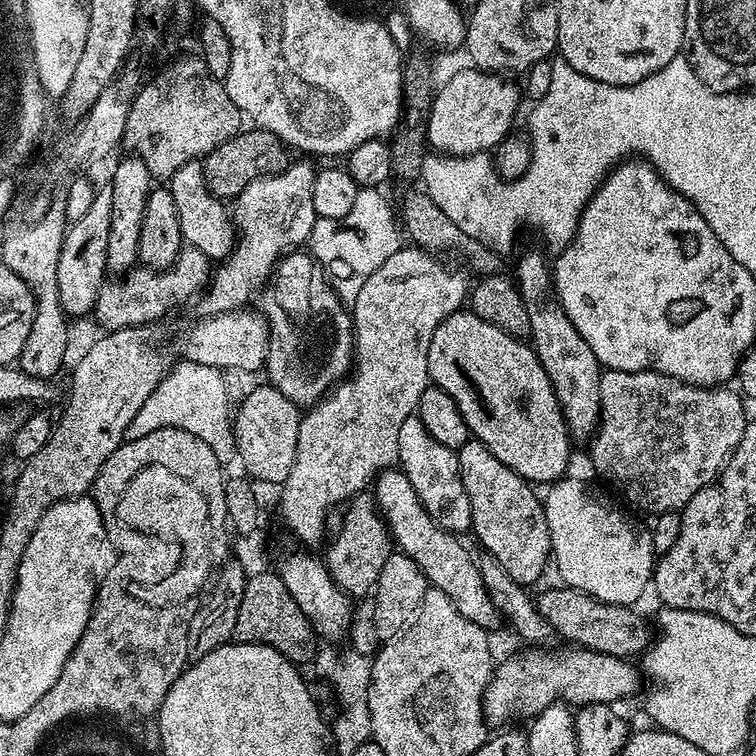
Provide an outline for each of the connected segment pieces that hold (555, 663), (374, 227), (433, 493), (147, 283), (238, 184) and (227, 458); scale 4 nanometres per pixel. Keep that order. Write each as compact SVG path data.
M532 646L527 649L529 652L512 656L509 660L504 660L501 664L499 661L495 665L492 681L484 691L484 719L489 725L511 725L515 716L527 721L546 710L546 706L561 702L569 706L616 706L619 705L619 700L624 700L639 690L642 676L635 663L618 656L591 652L589 648L560 647L564 648L547 652L547 647Z
M361 188L358 198L354 198L354 207L346 218L317 218L310 241L311 255L324 267L324 272L332 282L340 299L351 302L358 298L358 290L362 290L362 282L402 247L402 232L399 227L392 228L394 208L388 205L383 191L374 188Z
M419 415L406 418L398 429L398 464L406 478L410 478L410 486L414 486L414 494L418 494L426 514L430 514L440 528L464 534L472 527L472 511L466 486L462 486L462 470L458 466L456 453L457 449L442 446L442 442L430 438Z
M185 244L169 268L161 270L137 266L131 272L125 272L119 278L105 282L98 294L94 317L101 324L101 329L109 332L155 325L155 320L162 319L167 312L190 303L192 299L193 303L207 289L213 271L213 261L206 254L202 254L202 250Z
M252 126L249 129L249 132L237 132L235 136L222 142L222 146L215 148L210 155L203 157L204 181L215 196L235 198L242 190L246 190L246 186L250 186L250 182L263 176L273 176L288 167L290 152L283 140L279 140L264 128Z
M182 360L181 363L179 361L169 369L142 409L138 410L134 422L127 427L125 440L146 438L146 435L152 434L154 430L182 428L200 437L202 442L214 451L221 467L230 467L237 459L236 436L232 430L232 405L230 406L224 376L225 373L219 368L202 366L201 363L190 363L187 360Z

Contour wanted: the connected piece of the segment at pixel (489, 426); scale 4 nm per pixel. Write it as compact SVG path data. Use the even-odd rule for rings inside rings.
M461 310L450 314L434 330L428 375L435 387L454 398L469 433L481 440L498 462L506 462L514 474L533 486L548 486L567 473L564 471L574 441L568 434L554 386L550 386L531 343L498 330L471 310Z

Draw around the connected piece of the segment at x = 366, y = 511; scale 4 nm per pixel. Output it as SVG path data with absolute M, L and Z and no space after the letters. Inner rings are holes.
M371 495L352 497L347 501L344 510L340 529L333 536L331 533L326 544L328 573L332 575L332 581L349 596L363 598L375 589L378 574L382 574L382 566L386 566L386 562L391 558L394 545L392 536L388 533L388 524L380 515L380 509Z

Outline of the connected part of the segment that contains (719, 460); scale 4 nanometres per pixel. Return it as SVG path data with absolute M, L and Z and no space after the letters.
M611 370L601 371L600 374L600 423L590 441L592 447L592 468L608 484L613 484L634 507L640 512L652 512L651 514L663 514L666 512L679 513L702 490L706 485L711 484L720 475L721 468L728 462L729 456L738 446L738 442L744 436L744 404L739 391L728 386L717 386L714 388L699 388L693 384L686 384L676 380L673 376L667 376L661 372L613 372Z

